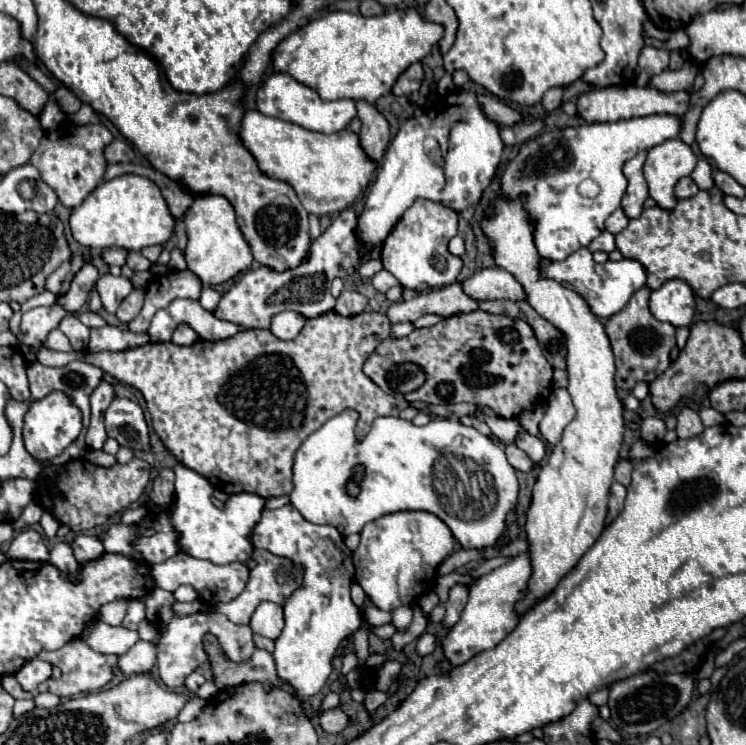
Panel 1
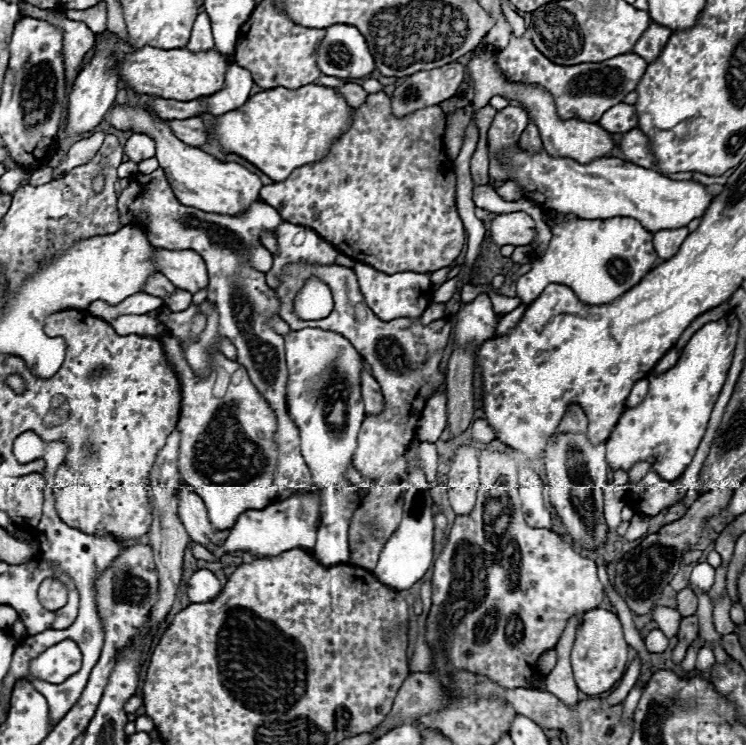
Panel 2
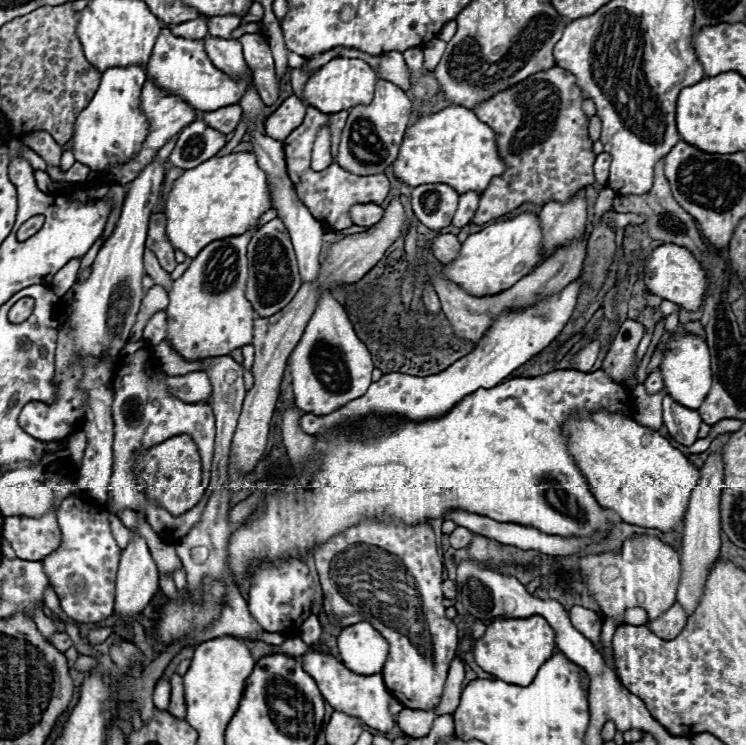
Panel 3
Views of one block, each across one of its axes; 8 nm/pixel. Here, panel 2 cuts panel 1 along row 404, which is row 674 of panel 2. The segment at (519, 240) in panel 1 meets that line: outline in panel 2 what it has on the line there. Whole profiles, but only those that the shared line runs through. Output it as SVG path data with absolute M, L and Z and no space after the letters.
M602 608L584 612L572 646L572 668L574 668L574 678L578 688L590 696L608 692L624 674L626 662L628 662L628 644L624 640L622 624L618 616Z

